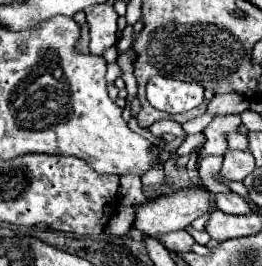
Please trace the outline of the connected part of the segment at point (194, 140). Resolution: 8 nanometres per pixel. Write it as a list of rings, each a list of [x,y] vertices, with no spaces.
[[[198,133],[198,135],[188,135],[186,141],[182,143],[182,147],[176,151],[178,155],[184,155],[184,153],[190,153],[194,147],[198,147],[200,143],[206,143],[206,135],[204,133]]]

